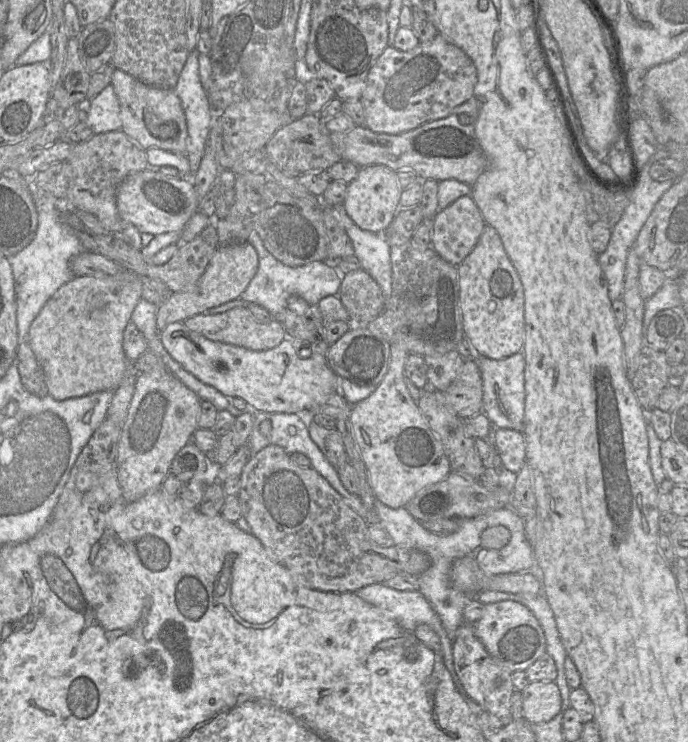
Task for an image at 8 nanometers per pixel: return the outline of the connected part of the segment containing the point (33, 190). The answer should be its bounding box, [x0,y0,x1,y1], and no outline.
[8,176,85,344]

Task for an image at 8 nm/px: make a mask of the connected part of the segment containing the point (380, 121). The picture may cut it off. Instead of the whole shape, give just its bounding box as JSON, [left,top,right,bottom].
[361,33,477,135]

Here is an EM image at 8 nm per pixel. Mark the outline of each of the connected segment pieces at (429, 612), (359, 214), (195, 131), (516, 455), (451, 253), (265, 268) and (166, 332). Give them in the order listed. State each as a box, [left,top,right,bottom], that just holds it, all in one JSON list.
[[355,583,460,684],[343,165,402,234],[173,51,211,176],[492,428,526,474],[432,196,486,266],[240,230,343,318],[159,322,337,420]]

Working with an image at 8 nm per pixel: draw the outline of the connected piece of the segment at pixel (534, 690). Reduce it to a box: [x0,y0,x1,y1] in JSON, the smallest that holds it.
[521,682,562,724]

